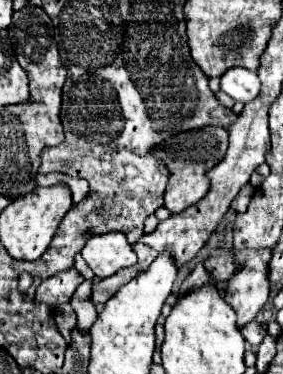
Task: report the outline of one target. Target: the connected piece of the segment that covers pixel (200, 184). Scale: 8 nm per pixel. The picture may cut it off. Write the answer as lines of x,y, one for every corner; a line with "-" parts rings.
207,125
197,131
189,131
189,141
183,135
171,137
169,147
155,147
151,151
151,155
157,155
159,159
163,159
169,171
169,181
165,189
165,207
171,213
181,213
183,209
197,203
207,193
209,181
205,173
225,157
225,151
227,151
227,129
213,127
213,125

